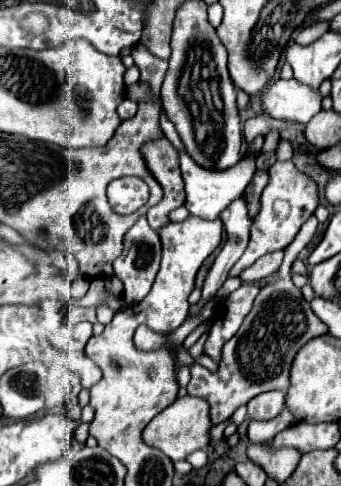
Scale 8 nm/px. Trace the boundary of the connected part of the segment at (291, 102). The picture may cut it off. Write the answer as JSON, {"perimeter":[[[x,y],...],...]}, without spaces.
{"perimeter":[[[279,79],[261,91],[261,103],[273,119],[293,119],[307,123],[321,111],[321,93],[295,83],[295,79]]]}

